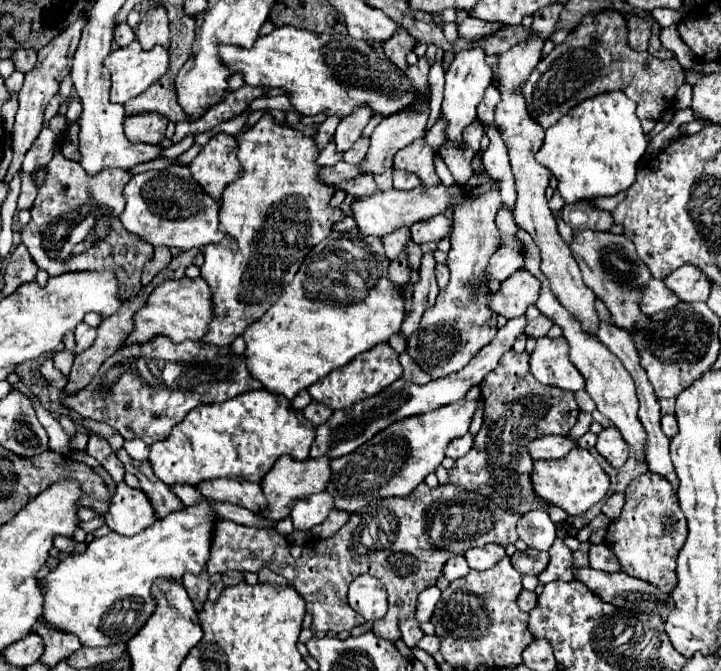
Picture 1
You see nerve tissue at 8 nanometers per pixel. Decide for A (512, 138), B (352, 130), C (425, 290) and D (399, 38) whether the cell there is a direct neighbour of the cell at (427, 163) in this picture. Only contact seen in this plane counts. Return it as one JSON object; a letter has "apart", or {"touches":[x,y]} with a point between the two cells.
{"A":"apart","B":"apart","C":"apart","D":"apart"}

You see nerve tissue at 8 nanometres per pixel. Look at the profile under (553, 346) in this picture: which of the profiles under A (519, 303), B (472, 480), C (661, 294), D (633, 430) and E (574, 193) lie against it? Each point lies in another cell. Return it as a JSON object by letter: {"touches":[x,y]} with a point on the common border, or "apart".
{"A":"apart","B":{"touches":[552,384]},"C":"apart","D":{"touches":[572,362]},"E":"apart"}

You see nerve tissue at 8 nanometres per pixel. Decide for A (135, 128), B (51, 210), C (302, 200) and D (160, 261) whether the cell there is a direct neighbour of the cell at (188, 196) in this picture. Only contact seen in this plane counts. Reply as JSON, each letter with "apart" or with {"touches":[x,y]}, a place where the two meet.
{"A":"apart","B":{"touches":[123,224]},"C":{"touches":[219,225]},"D":{"touches":[163,245]}}

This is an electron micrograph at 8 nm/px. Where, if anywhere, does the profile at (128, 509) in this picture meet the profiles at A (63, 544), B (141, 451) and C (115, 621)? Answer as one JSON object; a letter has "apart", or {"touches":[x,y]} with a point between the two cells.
{"A":"apart","B":"apart","C":{"touches":[137,533]}}

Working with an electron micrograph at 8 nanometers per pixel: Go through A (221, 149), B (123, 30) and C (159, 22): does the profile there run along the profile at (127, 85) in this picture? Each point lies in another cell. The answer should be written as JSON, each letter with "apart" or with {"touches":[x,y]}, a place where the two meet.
{"A":"apart","B":{"touches":[129,43]},"C":{"touches":[150,48]}}

